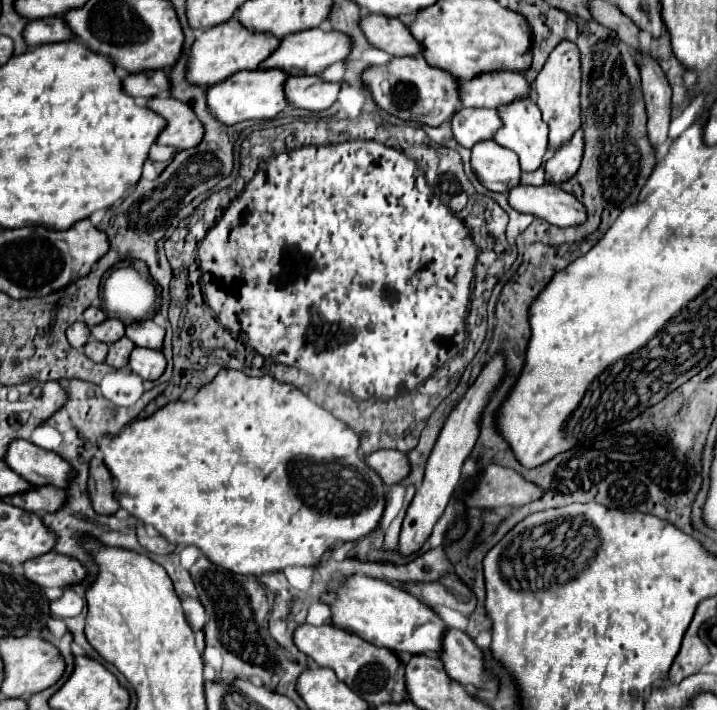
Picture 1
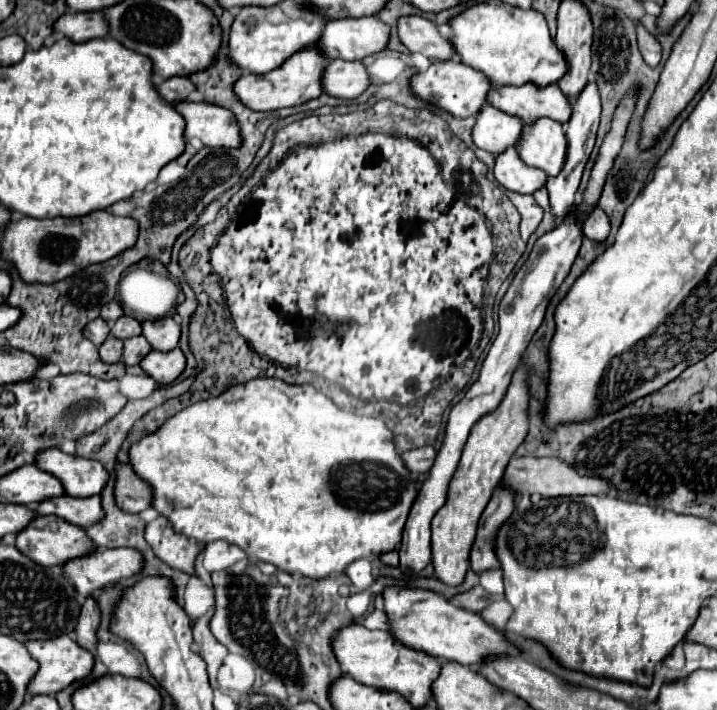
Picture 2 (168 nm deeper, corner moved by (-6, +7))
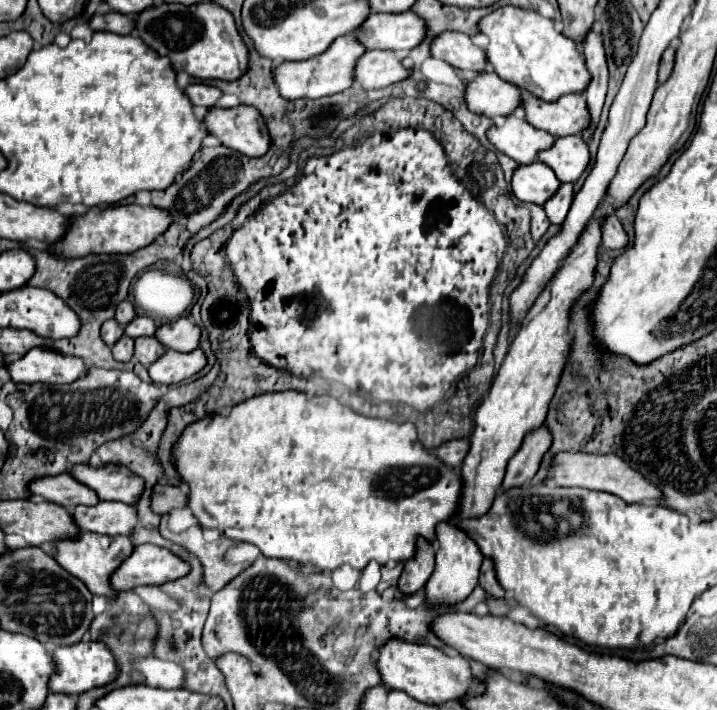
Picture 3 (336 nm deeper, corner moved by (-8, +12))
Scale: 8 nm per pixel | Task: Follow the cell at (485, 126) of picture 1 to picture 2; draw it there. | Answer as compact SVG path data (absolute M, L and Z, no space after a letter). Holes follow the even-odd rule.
M484 105L476 115L476 125L472 129L472 141L476 147L502 153L502 149L516 145L522 131L522 121L512 117L492 105Z

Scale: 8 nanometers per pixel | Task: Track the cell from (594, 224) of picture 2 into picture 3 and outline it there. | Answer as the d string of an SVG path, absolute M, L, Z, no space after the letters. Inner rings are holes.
M610 214L608 220L604 222L602 246L608 248L608 250L622 250L622 248L628 246L628 234L626 234L626 230L622 228L620 220L614 214Z

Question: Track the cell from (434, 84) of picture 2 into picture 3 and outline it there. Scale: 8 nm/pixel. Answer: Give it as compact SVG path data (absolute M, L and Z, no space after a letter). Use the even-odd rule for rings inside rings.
M486 70L468 82L466 104L478 116L510 116L522 106L522 90L504 82L496 72Z

